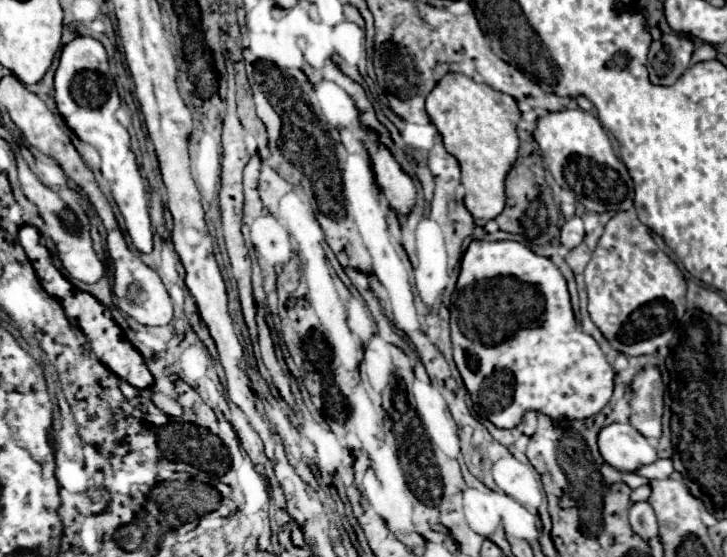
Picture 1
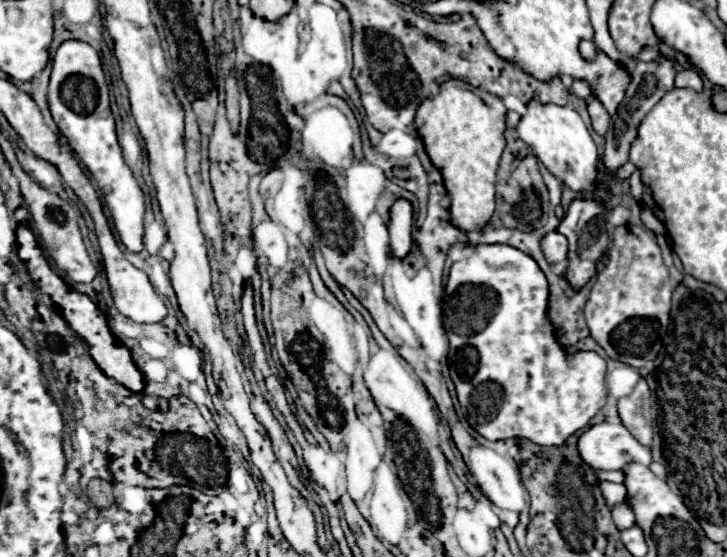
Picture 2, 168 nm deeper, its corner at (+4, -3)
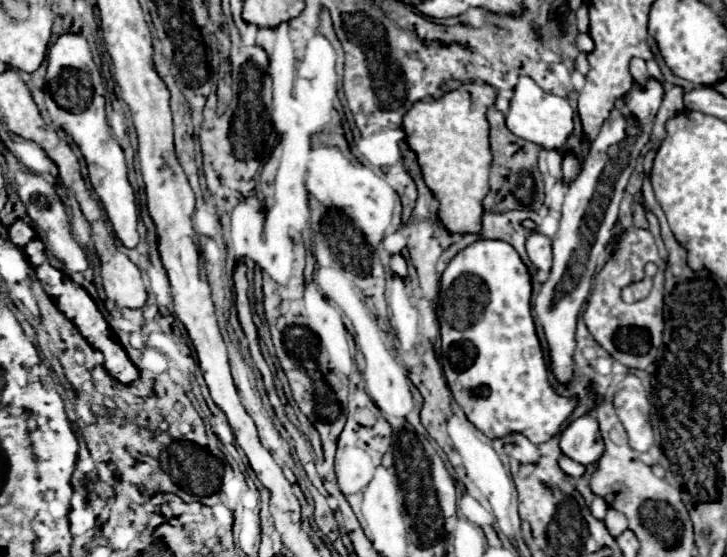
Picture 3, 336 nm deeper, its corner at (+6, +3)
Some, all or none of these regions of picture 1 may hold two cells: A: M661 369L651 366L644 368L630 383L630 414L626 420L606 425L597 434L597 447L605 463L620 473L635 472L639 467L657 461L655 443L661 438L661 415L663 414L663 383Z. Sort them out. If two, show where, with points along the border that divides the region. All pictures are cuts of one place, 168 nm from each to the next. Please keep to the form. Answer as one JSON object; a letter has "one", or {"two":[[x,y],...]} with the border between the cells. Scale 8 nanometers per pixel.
{"A":{"two":[[625,420],[640,432],[654,443]]}}

